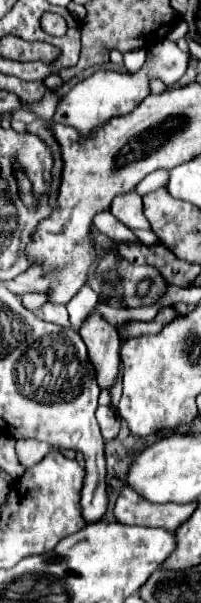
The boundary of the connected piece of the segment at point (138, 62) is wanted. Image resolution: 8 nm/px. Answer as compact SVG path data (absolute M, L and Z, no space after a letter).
M133 50L133 52L125 54L125 68L129 72L141 70L143 64L145 64L145 50Z

